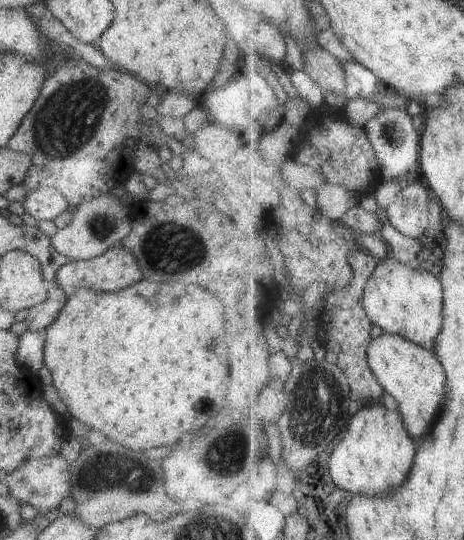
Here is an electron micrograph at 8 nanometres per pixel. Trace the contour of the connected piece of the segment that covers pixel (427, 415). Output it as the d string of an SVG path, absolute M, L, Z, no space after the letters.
M385 333L373 340L369 348L369 361L371 369L381 381L381 385L398 402L398 410L407 417L407 429L415 439L427 437L437 419L439 411L447 399L447 371L441 359L426 346L416 344L415 341L397 333Z

